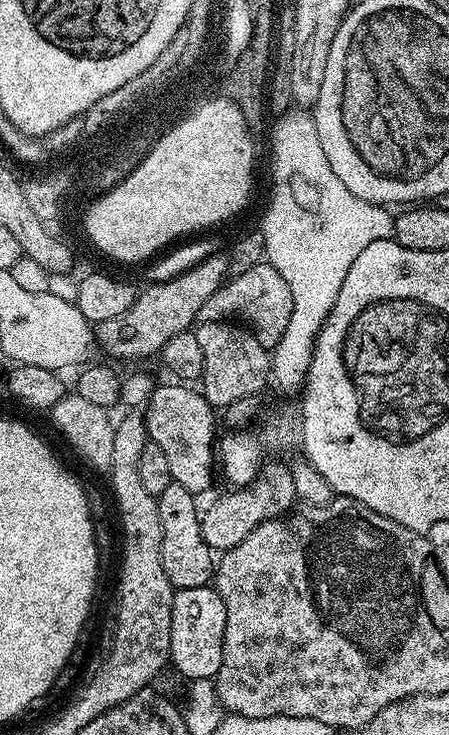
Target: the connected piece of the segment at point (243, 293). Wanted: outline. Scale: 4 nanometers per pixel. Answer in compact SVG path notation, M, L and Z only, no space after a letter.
M251 267L246 274L238 274L225 280L223 286L202 306L200 320L223 320L239 322L249 332L254 333L258 342L269 350L282 342L282 334L286 334L286 325L290 323L290 313L294 311L294 298L290 298L290 286L282 279L282 274L274 267Z

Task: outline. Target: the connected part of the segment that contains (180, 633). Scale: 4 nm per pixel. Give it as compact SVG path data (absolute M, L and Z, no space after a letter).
M209 586L206 588L182 588L173 595L172 598L172 617L170 618L170 657L171 667L176 667L182 675L185 676L185 681L193 680L212 680L218 674L218 670L222 666L222 642L226 634L226 606L222 602L222 598L217 594L215 587Z

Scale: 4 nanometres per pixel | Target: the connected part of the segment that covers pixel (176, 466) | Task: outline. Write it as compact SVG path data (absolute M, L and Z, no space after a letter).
M184 382L156 386L146 403L144 421L151 443L162 446L175 483L186 486L193 494L201 494L212 484L212 467L218 464L217 409L204 397L203 391Z

